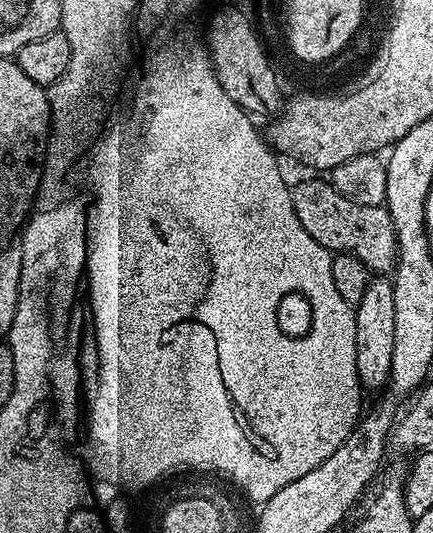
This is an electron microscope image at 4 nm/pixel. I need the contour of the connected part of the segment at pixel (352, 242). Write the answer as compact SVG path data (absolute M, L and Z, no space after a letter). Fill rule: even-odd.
M311 177L315 178L307 178L304 182L294 183L291 186L293 212L297 212L297 220L301 220L301 228L305 228L305 232L309 232L309 236L313 236L313 240L317 240L317 244L321 244L326 250L357 256L357 260L361 260L361 264L365 264L367 269L376 275L383 276L394 271L395 257L399 255L399 249L397 236L393 232L393 220L389 216L386 205L353 204L353 200L341 196L341 192L337 192L337 188L333 188L330 181L323 179L322 182L319 179L322 177Z

